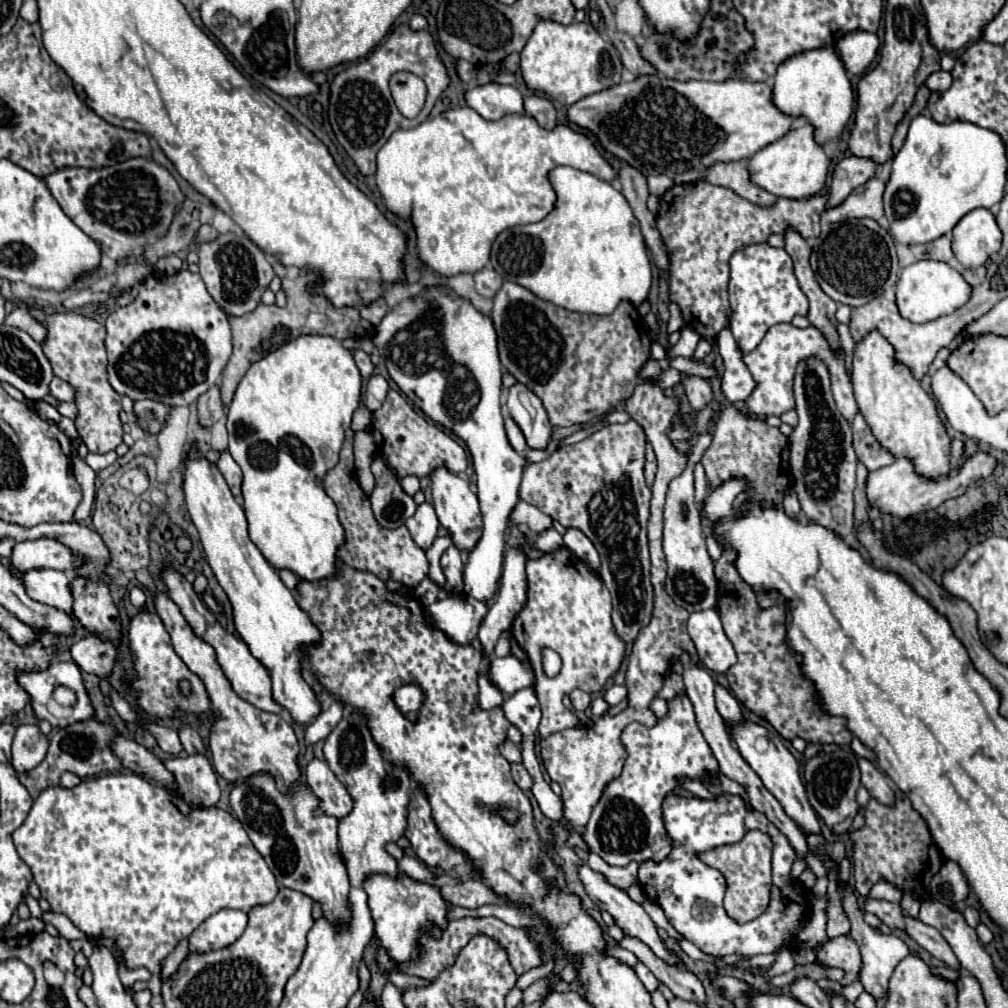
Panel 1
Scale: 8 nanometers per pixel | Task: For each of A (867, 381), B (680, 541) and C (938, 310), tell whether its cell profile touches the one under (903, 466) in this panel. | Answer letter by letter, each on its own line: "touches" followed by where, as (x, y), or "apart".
A: touches (924, 476)
B: apart
C: apart

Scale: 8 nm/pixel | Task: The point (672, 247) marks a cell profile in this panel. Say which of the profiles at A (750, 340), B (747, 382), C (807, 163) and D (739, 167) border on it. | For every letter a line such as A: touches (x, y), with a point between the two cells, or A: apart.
A: touches (729, 274)
B: touches (718, 333)
C: touches (798, 198)
D: touches (730, 190)

